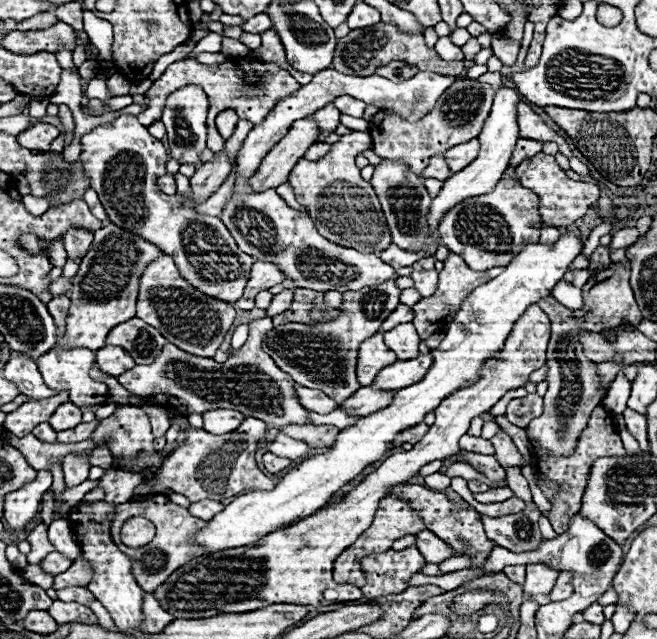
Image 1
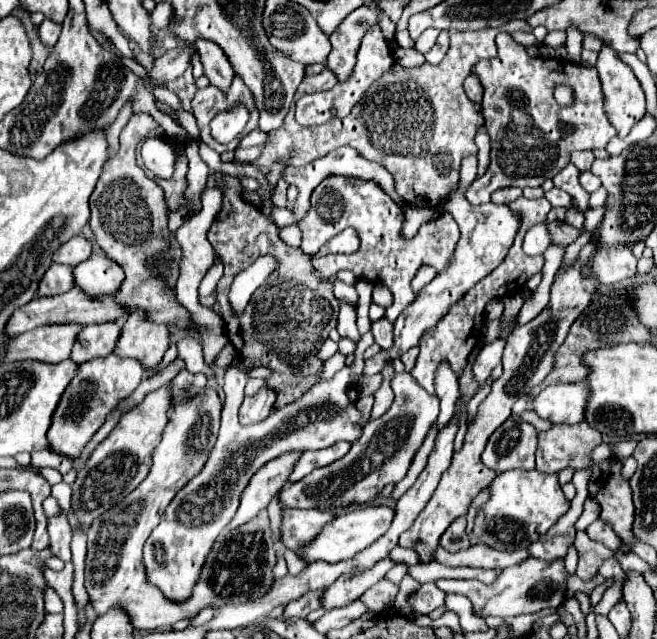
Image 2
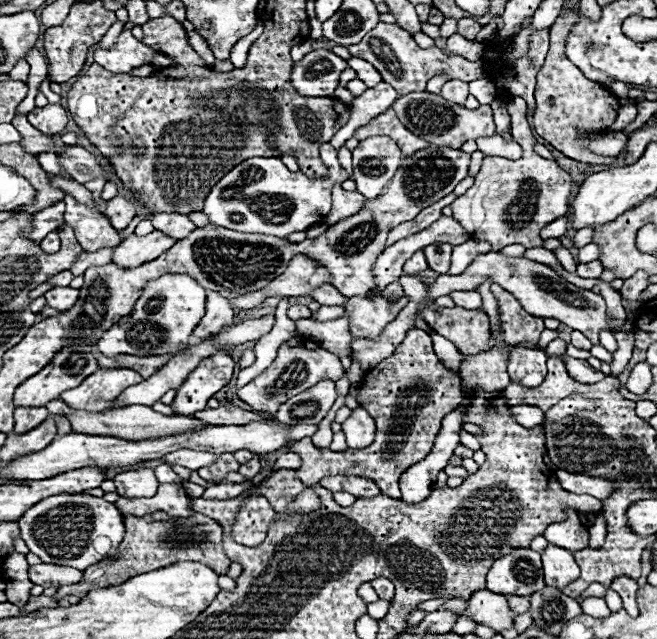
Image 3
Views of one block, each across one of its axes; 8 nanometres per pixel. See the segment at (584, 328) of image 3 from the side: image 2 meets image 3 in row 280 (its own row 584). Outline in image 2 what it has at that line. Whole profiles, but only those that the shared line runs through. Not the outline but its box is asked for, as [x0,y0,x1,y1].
[435,556,572,618]

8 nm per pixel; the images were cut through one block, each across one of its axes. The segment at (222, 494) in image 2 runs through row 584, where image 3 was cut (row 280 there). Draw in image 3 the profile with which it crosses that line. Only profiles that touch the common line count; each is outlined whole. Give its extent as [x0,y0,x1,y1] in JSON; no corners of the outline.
[98,274,206,358]

